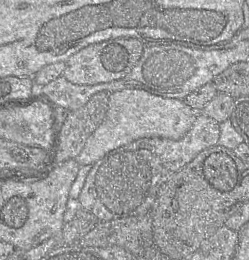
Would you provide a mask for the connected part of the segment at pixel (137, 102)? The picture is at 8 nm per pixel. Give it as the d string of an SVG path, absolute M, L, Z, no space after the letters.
M143 89L115 91L110 95L105 118L75 160L80 166L93 165L110 151L142 138L179 140L190 130L195 117L196 112L184 100L161 97Z

